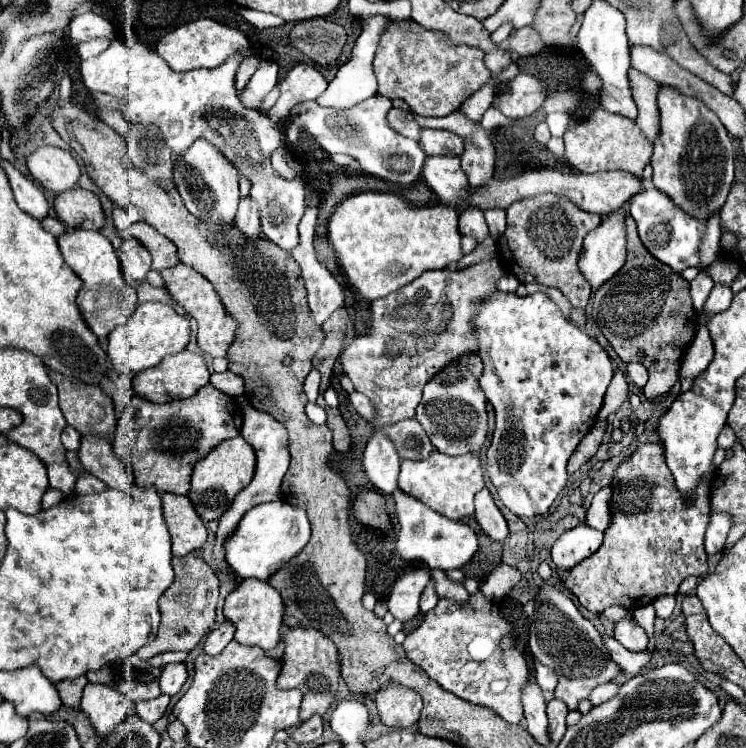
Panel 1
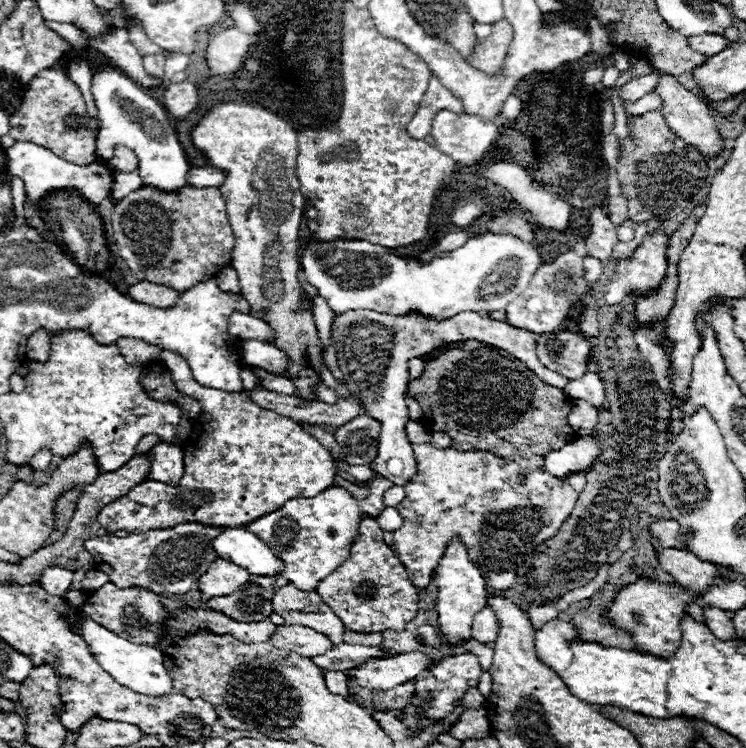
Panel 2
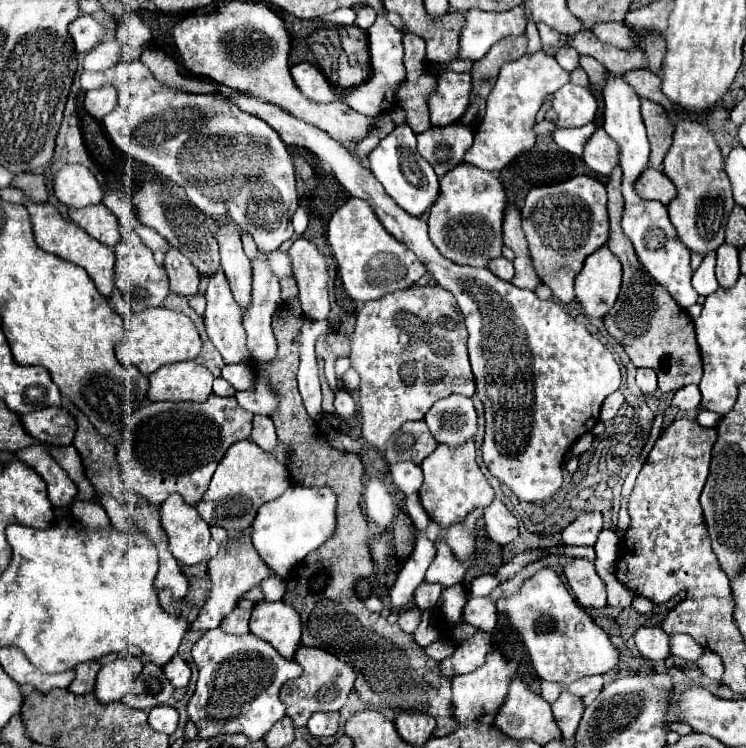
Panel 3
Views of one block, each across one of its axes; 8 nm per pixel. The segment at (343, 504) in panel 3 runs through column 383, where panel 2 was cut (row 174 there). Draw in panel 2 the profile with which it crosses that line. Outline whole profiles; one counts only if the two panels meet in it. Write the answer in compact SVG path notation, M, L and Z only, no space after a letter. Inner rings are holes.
M654 110L642 116L628 118L628 134L620 144L620 158L616 172L620 178L622 196L628 202L630 220L640 222L666 222L682 212L692 202L698 188L706 184L708 164L702 152L688 146L666 124L664 116Z

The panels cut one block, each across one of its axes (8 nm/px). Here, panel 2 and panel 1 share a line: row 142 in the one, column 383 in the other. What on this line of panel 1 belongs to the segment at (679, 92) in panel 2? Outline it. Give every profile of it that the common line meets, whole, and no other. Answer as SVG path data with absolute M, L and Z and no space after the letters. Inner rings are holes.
M388 684L376 692L376 708L386 726L408 730L414 728L420 718L422 698L410 688Z

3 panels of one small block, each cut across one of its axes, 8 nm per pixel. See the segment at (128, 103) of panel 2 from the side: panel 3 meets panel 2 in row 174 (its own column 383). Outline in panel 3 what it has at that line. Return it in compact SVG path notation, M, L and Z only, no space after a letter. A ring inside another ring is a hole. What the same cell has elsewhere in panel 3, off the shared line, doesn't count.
M406 122L398 124L394 132L386 136L376 150L370 152L370 170L384 186L388 196L392 196L396 204L412 216L422 216L438 198L438 176L434 168L416 152L416 134Z

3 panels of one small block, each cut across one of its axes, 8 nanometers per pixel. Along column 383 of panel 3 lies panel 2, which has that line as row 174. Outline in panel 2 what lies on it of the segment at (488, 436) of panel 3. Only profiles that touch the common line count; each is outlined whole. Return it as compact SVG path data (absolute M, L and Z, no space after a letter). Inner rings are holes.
M192 166L192 172L188 172L188 184L194 188L218 188L224 182L224 172L212 166L204 166L204 168L196 168Z

